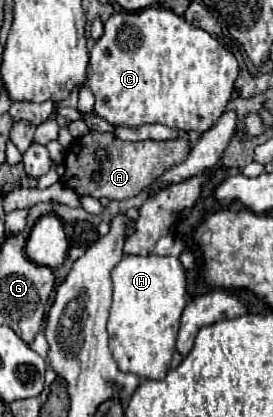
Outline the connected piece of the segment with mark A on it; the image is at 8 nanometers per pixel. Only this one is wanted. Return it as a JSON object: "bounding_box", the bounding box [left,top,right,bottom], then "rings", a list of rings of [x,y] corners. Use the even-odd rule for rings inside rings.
{"bounding_box":[62,132,190,200],"rings":[[[88,132],[86,136],[74,140],[74,144],[66,150],[64,156],[64,176],[62,184],[74,190],[78,196],[92,198],[110,198],[110,200],[126,200],[138,196],[144,188],[156,182],[166,170],[176,164],[182,164],[190,152],[186,140],[140,140],[140,142],[124,142],[110,132]],[[98,150],[106,150],[106,160],[96,160]]]}

